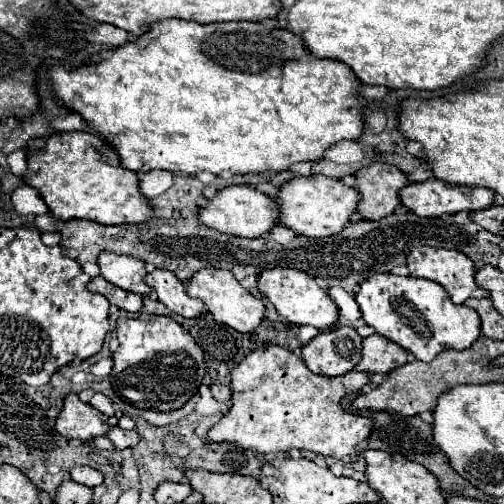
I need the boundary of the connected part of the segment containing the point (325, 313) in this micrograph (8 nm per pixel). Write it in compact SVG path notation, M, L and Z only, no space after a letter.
M267 269L259 275L259 291L275 305L277 313L293 325L313 325L317 329L331 329L337 325L339 309L325 289L313 277L297 269Z

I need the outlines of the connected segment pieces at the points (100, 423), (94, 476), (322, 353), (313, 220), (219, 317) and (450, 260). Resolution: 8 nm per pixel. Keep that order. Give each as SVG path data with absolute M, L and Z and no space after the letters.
M69 393L63 399L63 409L55 421L55 429L67 439L89 441L97 435L105 435L109 431L109 423L101 411L83 403L75 393Z
M75 465L71 471L69 471L71 479L75 483L81 483L81 485L87 485L87 487L97 487L103 483L103 475L97 471L97 469L91 469L91 467L85 467L85 465Z
M353 327L319 333L301 349L303 361L317 375L343 375L361 361L361 341L363 337Z
M309 175L309 177L295 177L281 187L277 195L281 205L281 223L293 229L297 235L305 237L329 237L341 233L349 223L351 217L357 213L357 205L361 195L357 189L347 187L343 181L325 177L325 175Z
M201 269L201 271L197 271L187 285L187 295L199 297L207 305L209 313L213 315L213 319L217 323L225 323L225 325L229 325L241 333L255 331L265 317L263 301L253 297L249 291L245 291L239 285L239 281L235 279L235 275L227 269Z
M419 247L419 249L411 251L411 255L407 255L407 267L413 277L423 277L423 279L443 285L455 305L463 305L469 297L475 297L475 299L489 297L487 291L477 287L477 283L475 283L475 263L471 263L471 259L467 259L467 255L463 255L459 251Z

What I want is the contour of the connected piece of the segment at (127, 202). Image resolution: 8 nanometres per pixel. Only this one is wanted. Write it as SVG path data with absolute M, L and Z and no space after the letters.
M53 133L43 151L29 151L25 183L35 187L49 211L63 221L89 219L103 225L145 223L153 215L151 201L139 189L135 171L125 169L117 151L95 133Z

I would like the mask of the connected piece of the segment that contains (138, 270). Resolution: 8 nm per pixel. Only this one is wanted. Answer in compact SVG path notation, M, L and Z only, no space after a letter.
M103 251L99 255L99 267L101 267L101 277L105 277L109 283L113 283L125 291L133 291L139 295L149 295L153 291L143 281L147 271L145 271L145 263L141 259Z

